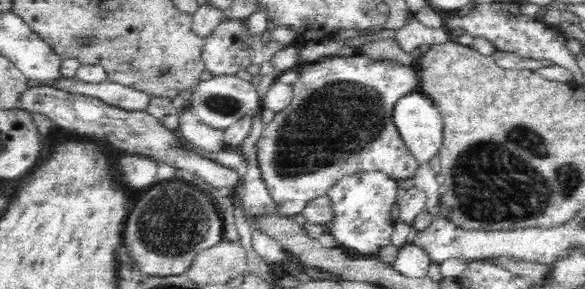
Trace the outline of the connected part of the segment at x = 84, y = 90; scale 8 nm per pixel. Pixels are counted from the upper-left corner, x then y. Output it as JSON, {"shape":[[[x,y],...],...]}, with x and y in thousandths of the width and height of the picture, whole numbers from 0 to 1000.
{"shape":[[[111,266],[111,277],[101,277],[97,291],[91,291],[91,301],[108,308],[108,315],[121,315],[121,322],[166,336],[190,367],[215,384],[248,384],[253,356],[253,329],[246,318],[217,304],[200,284],[190,284],[185,270],[169,291],[145,291],[126,266]]]}

